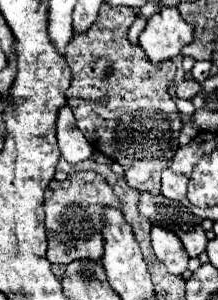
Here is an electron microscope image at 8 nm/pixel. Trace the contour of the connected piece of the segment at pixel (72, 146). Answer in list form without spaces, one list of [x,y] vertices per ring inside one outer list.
[[[64,106],[58,112],[58,120],[56,120],[56,136],[58,136],[58,144],[60,144],[60,152],[62,158],[68,164],[76,164],[82,162],[86,158],[92,156],[94,148],[92,144],[82,136],[82,132],[76,128],[76,120],[74,114],[68,106]]]

